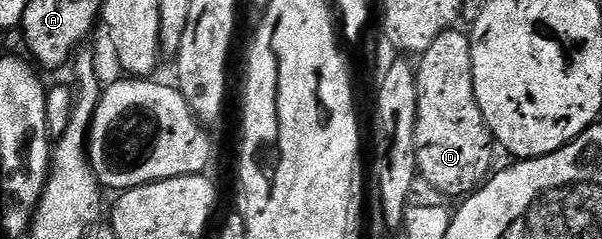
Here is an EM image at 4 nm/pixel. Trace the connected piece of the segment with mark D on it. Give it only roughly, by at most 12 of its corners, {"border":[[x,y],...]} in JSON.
{"border":[[467,31],[419,57],[416,166],[467,197],[493,175]]}

